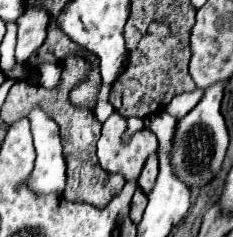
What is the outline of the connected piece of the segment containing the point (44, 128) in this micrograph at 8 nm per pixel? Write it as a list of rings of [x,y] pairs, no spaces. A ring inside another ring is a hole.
[[[39,107],[27,115],[37,151],[29,187],[39,195],[61,193],[65,189],[65,157],[57,123]]]

